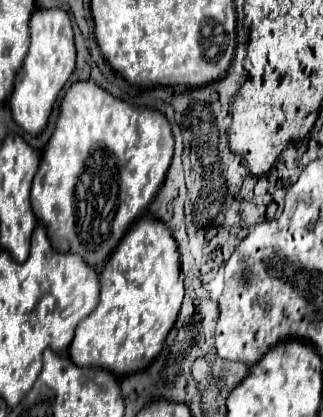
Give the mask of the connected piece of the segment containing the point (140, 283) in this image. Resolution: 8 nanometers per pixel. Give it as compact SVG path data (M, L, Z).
M148 216L136 220L106 262L100 274L100 284L102 292L98 306L76 328L76 336L70 346L72 362L80 368L102 368L114 376L128 376L148 368L150 362L160 354L166 336L180 314L180 304L184 298L184 284L180 278L180 252L168 226Z

